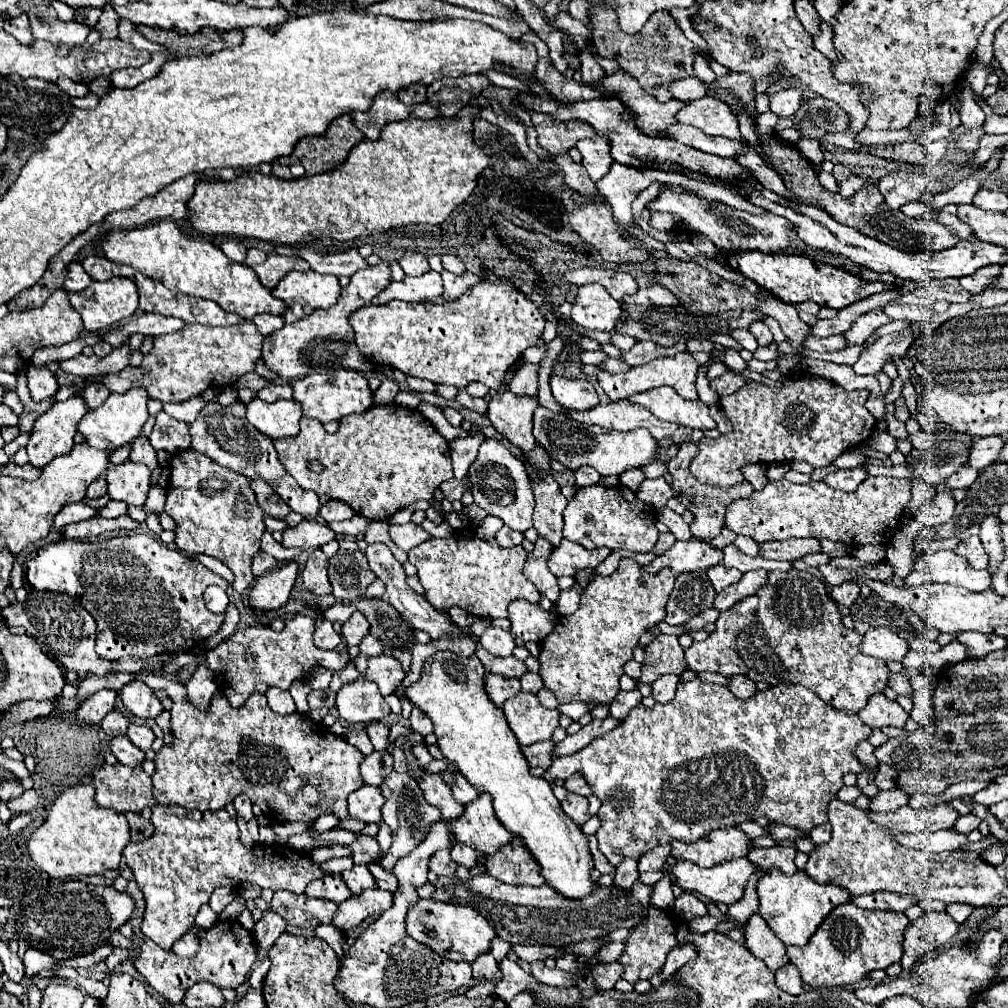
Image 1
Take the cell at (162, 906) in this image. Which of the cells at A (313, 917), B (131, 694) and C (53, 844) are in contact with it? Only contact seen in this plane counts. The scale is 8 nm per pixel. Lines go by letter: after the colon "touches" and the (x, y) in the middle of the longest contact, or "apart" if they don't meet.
A: touches (289, 891)
B: apart
C: touches (121, 852)

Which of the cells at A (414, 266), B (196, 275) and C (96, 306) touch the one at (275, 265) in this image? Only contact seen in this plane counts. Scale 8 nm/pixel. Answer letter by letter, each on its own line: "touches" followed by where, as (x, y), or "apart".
A: apart
B: touches (259, 279)
C: apart

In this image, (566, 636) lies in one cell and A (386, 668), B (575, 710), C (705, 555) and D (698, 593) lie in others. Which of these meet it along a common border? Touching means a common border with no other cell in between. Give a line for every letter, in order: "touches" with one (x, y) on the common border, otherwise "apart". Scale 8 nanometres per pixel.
A: apart
B: touches (577, 701)
C: touches (658, 572)
D: touches (668, 597)

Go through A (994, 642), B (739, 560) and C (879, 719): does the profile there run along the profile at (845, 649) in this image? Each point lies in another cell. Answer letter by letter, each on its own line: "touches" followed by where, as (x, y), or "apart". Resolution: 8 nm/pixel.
A: apart
B: touches (779, 569)
C: touches (868, 698)

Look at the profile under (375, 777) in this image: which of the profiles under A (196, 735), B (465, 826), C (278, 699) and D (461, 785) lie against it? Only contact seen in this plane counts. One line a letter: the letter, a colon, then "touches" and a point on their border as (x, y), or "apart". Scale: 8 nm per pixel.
A: touches (359, 770)
B: apart
C: apart
D: apart

